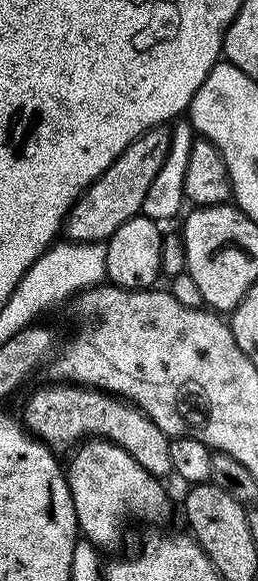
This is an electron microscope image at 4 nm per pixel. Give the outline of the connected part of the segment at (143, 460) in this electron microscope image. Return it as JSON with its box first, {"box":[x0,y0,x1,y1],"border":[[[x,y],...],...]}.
{"box":[24,383,172,479],"border":[[[49,383],[38,389],[26,401],[24,424],[43,445],[55,451],[73,450],[87,439],[111,441],[124,447],[140,467],[159,479],[169,478],[172,473],[170,458],[171,438],[167,437],[147,413],[130,404],[129,401],[100,389],[92,389],[73,383]]]}

